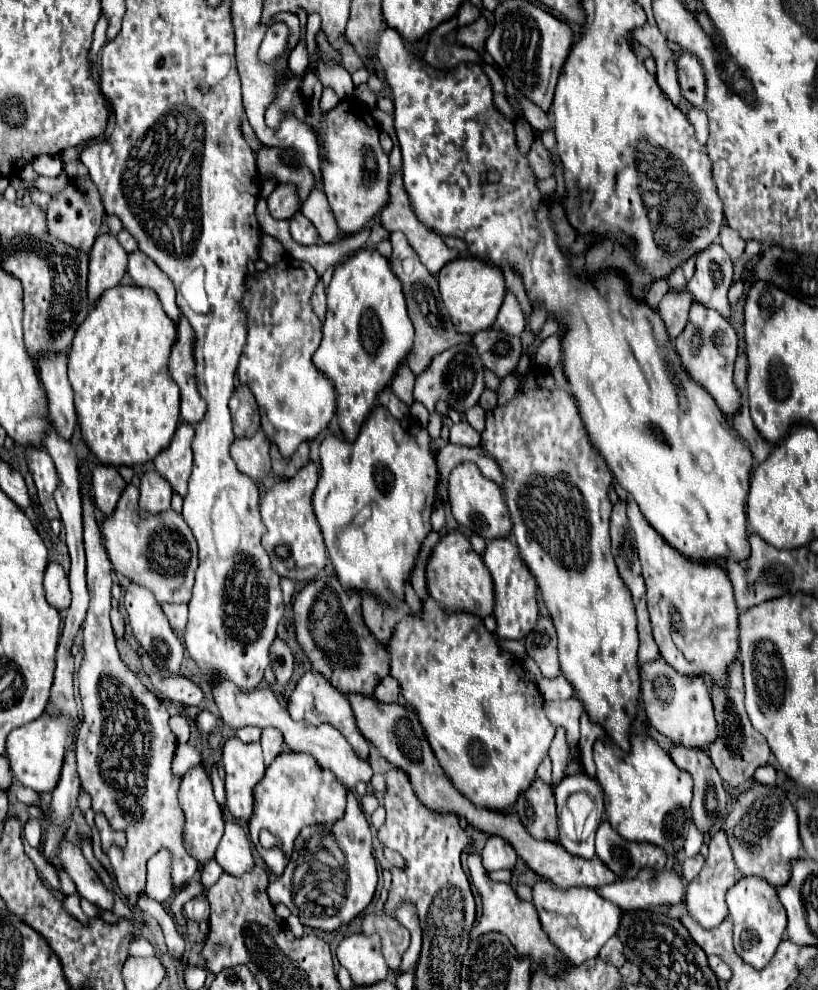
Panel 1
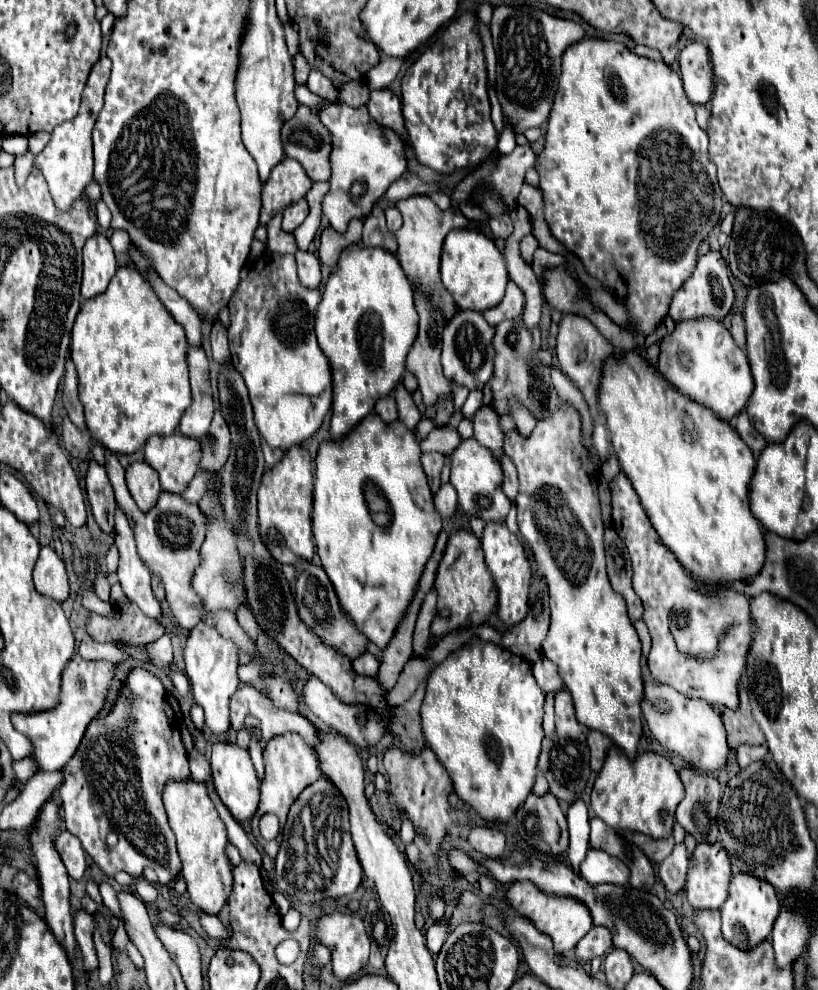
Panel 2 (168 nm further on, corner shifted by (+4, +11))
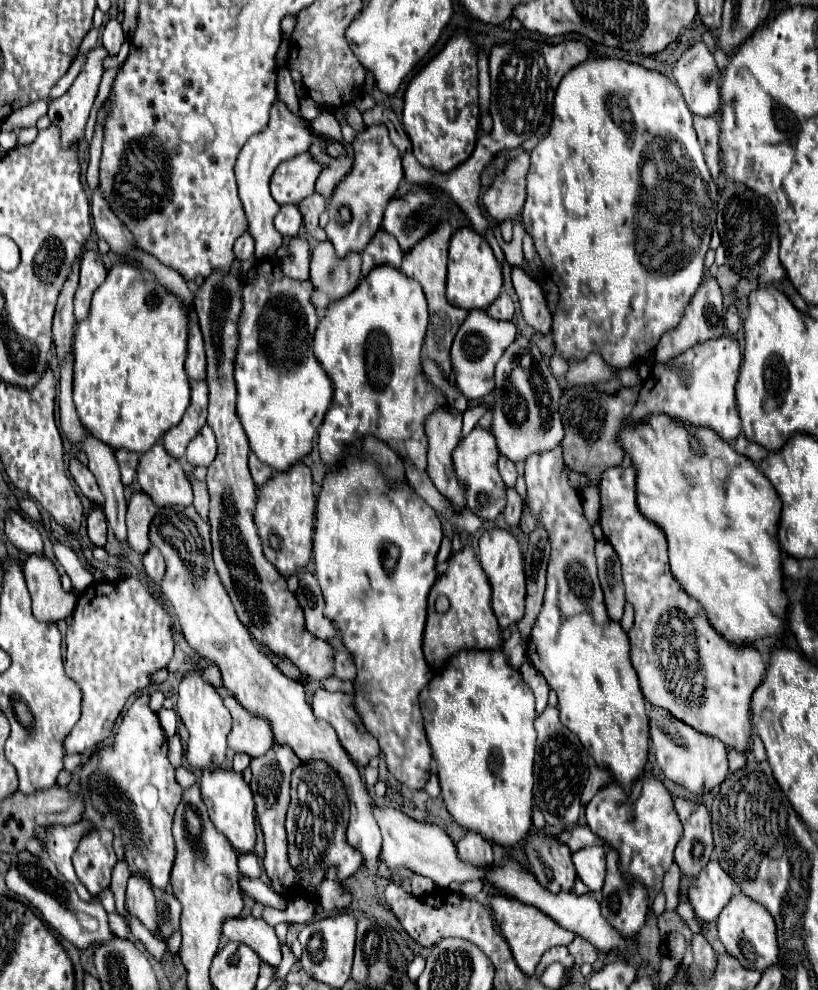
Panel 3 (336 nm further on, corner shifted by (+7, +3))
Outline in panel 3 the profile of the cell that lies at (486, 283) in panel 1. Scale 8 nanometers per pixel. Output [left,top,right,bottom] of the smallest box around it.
[447,228,501,310]

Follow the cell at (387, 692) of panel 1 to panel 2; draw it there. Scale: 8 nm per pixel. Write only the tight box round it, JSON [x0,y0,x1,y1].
[352,652,378,678]

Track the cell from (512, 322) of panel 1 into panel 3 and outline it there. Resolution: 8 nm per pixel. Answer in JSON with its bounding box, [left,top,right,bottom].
[487,294,515,320]

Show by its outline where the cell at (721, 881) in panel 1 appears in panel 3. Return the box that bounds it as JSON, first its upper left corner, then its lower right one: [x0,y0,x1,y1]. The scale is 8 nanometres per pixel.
[689,860,733,922]

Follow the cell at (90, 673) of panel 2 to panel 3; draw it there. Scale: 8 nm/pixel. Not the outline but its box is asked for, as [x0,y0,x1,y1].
[65,576,173,754]

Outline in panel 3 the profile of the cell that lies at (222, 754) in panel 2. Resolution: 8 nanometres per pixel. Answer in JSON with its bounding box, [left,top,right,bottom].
[199,768,255,852]

